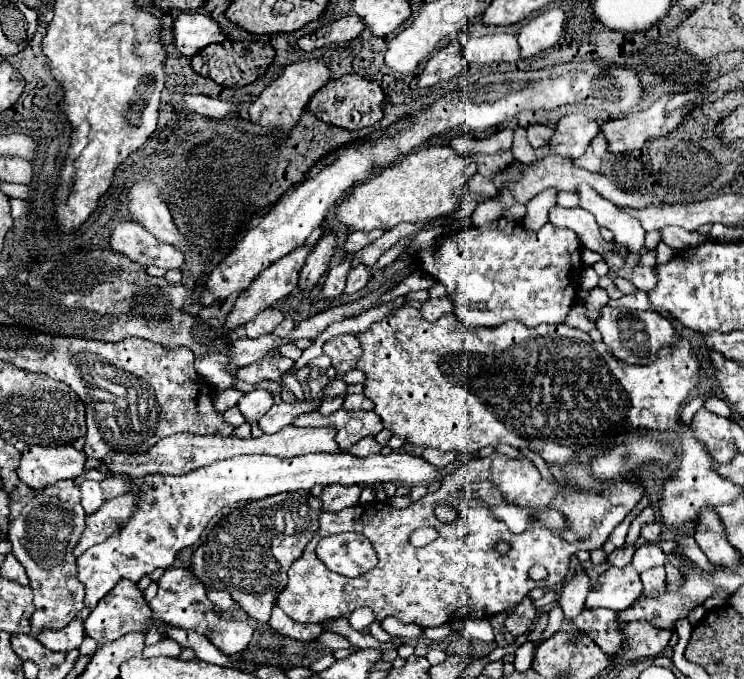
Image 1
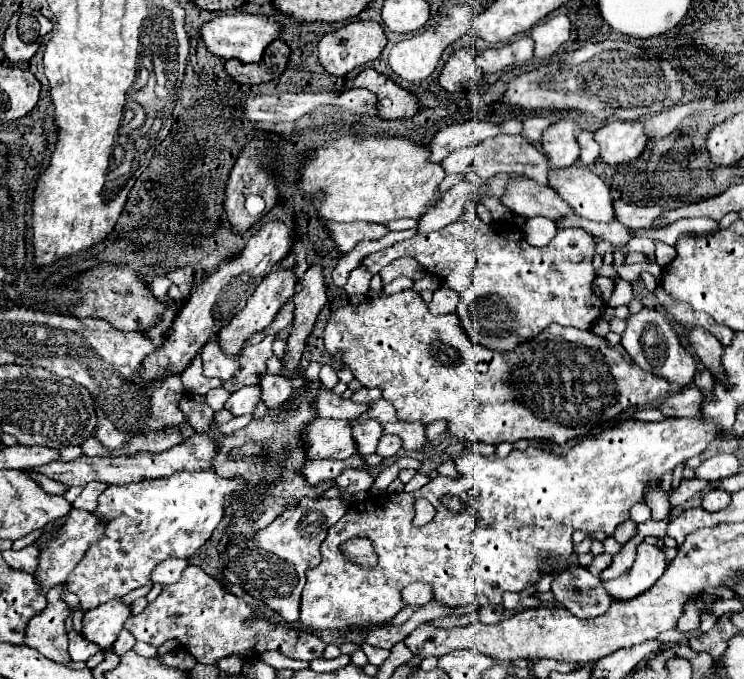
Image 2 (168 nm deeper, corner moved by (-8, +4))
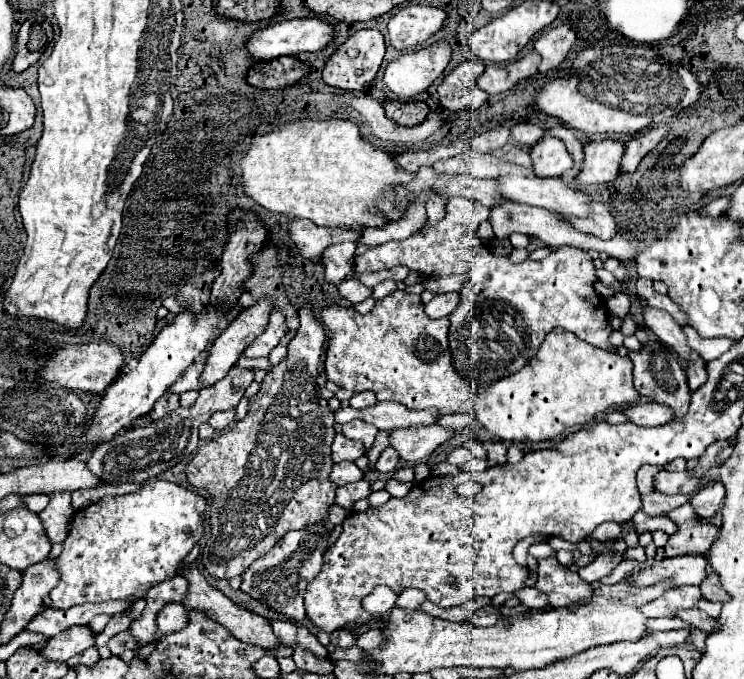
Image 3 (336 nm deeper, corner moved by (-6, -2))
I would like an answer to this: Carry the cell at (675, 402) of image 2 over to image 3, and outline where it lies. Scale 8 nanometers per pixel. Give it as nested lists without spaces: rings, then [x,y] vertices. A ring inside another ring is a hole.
[[[636,402],[634,406],[622,406],[620,412],[636,426],[660,426],[672,420],[672,410],[656,402]]]

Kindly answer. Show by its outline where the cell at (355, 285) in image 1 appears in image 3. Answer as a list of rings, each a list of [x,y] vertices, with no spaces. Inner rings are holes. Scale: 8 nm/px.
[[[346,278],[346,280],[342,280],[340,286],[338,286],[338,290],[340,290],[340,294],[342,294],[346,300],[350,300],[352,304],[364,302],[366,298],[372,296],[372,290],[370,290],[368,286],[364,286],[364,284],[362,284],[360,280],[356,280],[356,278]]]

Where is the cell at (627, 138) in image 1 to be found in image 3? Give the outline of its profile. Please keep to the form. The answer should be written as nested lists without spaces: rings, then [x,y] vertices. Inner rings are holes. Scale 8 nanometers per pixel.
[[[600,140],[584,144],[582,170],[576,176],[580,188],[606,186],[620,176],[620,158],[624,154],[624,144],[616,140]]]

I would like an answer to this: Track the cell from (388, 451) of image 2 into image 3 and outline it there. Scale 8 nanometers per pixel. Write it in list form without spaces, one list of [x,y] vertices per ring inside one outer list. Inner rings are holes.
[[[386,448],[386,450],[382,452],[382,456],[378,458],[378,462],[376,462],[376,470],[382,472],[382,474],[390,474],[390,472],[396,470],[398,460],[400,460],[400,458],[398,458],[398,452],[396,452],[394,448]]]

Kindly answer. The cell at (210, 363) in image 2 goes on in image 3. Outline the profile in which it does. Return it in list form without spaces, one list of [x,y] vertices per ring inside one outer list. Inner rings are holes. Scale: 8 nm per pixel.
[[[204,356],[196,358],[196,362],[192,362],[182,372],[182,378],[178,378],[178,382],[174,382],[174,386],[170,386],[168,392],[182,394],[182,392],[188,392],[188,390],[202,390],[200,382],[198,382],[198,376],[202,374],[202,370],[204,370]]]

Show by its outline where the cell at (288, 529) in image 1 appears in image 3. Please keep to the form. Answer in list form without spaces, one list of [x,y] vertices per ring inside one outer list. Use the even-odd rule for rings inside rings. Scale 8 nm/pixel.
[[[332,506],[328,512],[328,518],[324,524],[320,526],[308,526],[304,530],[298,532],[288,532],[284,534],[278,544],[266,552],[262,558],[258,558],[244,574],[244,582],[240,586],[242,592],[250,594],[252,598],[260,600],[262,604],[266,604],[268,608],[286,614],[290,618],[294,618],[296,622],[302,622],[306,618],[306,610],[304,610],[304,592],[306,586],[318,576],[320,568],[322,568],[322,556],[328,544],[328,532],[326,532],[326,524],[334,524],[340,526],[342,520],[346,518],[346,512],[340,506]]]

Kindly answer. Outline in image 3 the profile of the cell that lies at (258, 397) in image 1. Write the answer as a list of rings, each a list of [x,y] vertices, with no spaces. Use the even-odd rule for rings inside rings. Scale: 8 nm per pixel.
[[[226,410],[226,412],[214,412],[208,420],[208,424],[214,428],[214,430],[226,430],[230,424],[234,422],[234,410]]]

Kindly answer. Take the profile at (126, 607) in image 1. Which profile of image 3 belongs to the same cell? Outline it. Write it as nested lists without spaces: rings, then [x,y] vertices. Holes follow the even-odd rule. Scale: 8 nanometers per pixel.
[[[72,626],[62,634],[50,638],[50,642],[42,648],[42,656],[54,662],[66,662],[74,654],[80,654],[86,648],[94,646],[94,634],[88,626]]]

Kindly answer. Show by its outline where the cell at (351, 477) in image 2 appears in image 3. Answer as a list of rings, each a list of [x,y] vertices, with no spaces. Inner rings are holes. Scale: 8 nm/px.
[[[340,462],[340,464],[334,464],[330,480],[336,486],[344,486],[350,482],[358,482],[362,476],[364,476],[364,472],[354,462]]]

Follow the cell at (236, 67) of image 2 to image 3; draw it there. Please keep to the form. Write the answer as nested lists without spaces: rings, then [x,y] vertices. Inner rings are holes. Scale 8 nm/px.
[[[280,56],[280,58],[274,58],[272,62],[254,64],[246,76],[246,82],[254,88],[278,90],[278,88],[298,84],[308,72],[310,72],[310,66],[300,62],[298,58]]]

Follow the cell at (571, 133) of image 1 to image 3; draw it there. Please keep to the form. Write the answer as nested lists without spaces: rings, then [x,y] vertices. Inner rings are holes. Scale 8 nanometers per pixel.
[[[544,136],[530,148],[532,170],[540,178],[558,178],[572,168],[572,158],[566,146],[552,136]]]

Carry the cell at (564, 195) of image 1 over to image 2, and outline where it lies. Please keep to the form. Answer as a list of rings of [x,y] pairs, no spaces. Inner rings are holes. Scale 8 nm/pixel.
[[[500,134],[496,138],[484,140],[478,146],[468,146],[458,152],[452,152],[444,162],[442,162],[446,174],[452,172],[474,172],[480,178],[490,178],[500,172],[524,172],[526,176],[532,176],[532,180],[548,186],[548,160],[546,156],[524,136],[508,136]]]

